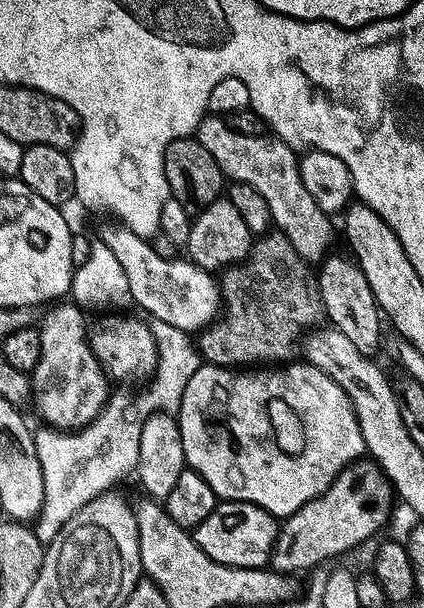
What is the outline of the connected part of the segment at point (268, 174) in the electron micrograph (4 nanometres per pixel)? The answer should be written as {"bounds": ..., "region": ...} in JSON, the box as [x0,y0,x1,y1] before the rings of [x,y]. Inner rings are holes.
{"bounds":[196,117,334,265],"region":[[[222,117],[203,119],[202,124],[198,126],[196,137],[200,145],[204,145],[204,149],[208,149],[212,157],[216,157],[216,165],[220,165],[220,169],[230,183],[252,185],[252,189],[257,189],[264,196],[264,201],[268,201],[268,209],[272,209],[273,226],[281,235],[288,237],[288,241],[292,241],[292,246],[296,248],[296,253],[300,253],[300,257],[304,257],[311,265],[321,264],[327,258],[331,250],[329,247],[334,243],[334,227],[330,224],[333,222],[331,216],[325,215],[320,205],[312,201],[312,193],[304,189],[304,181],[300,177],[298,168],[300,159],[295,148],[288,146],[277,137],[244,136],[240,132],[233,132],[226,124],[225,118]]]}

